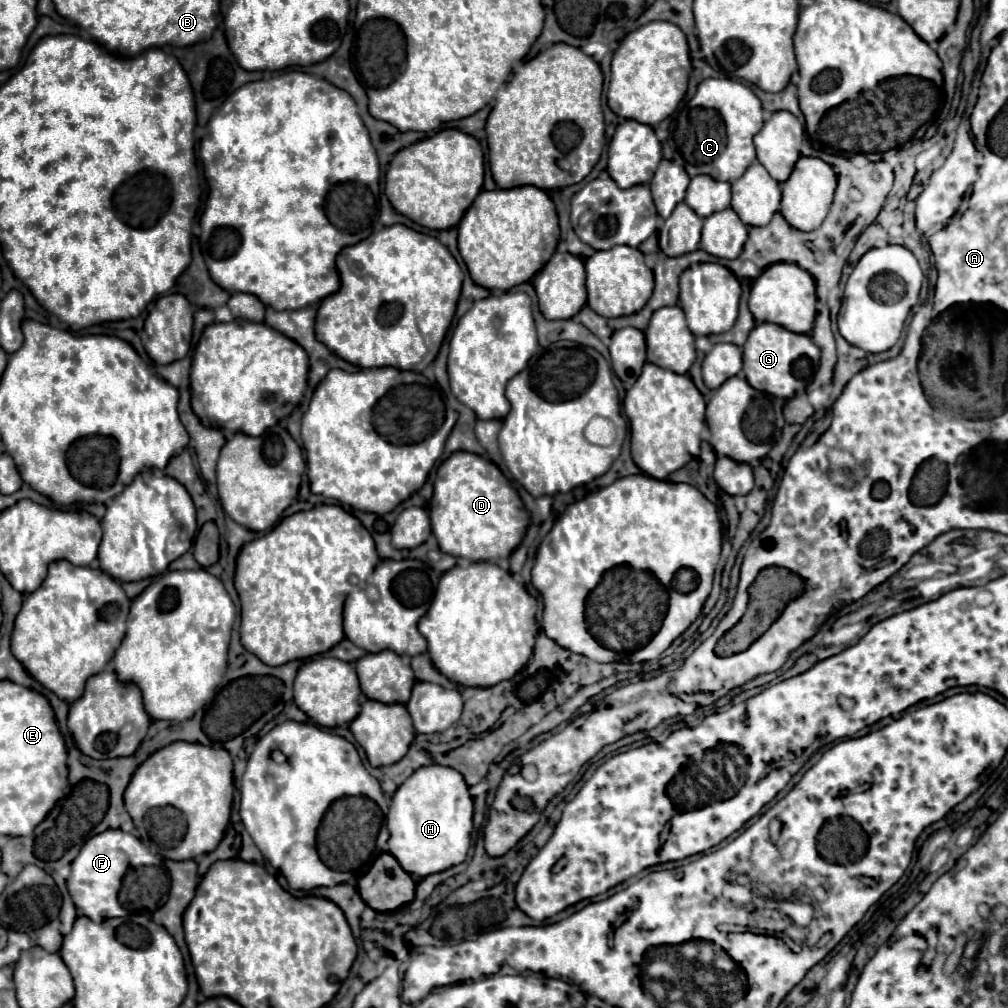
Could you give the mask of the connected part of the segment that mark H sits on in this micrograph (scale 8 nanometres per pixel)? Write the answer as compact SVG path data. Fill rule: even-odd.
M430 764L418 768L392 796L388 812L390 854L416 876L448 870L466 860L472 832L472 798L460 772Z

